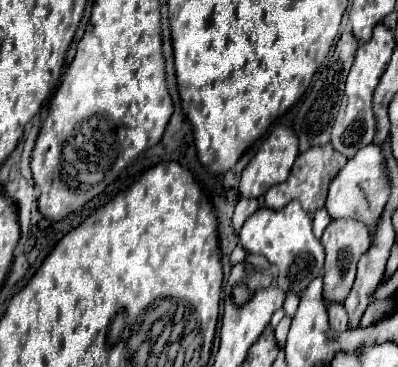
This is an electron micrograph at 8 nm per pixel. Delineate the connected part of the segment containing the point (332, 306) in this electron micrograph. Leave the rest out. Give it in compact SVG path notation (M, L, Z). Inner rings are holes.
M329 302L329 322L337 332L347 330L347 310L341 302Z

